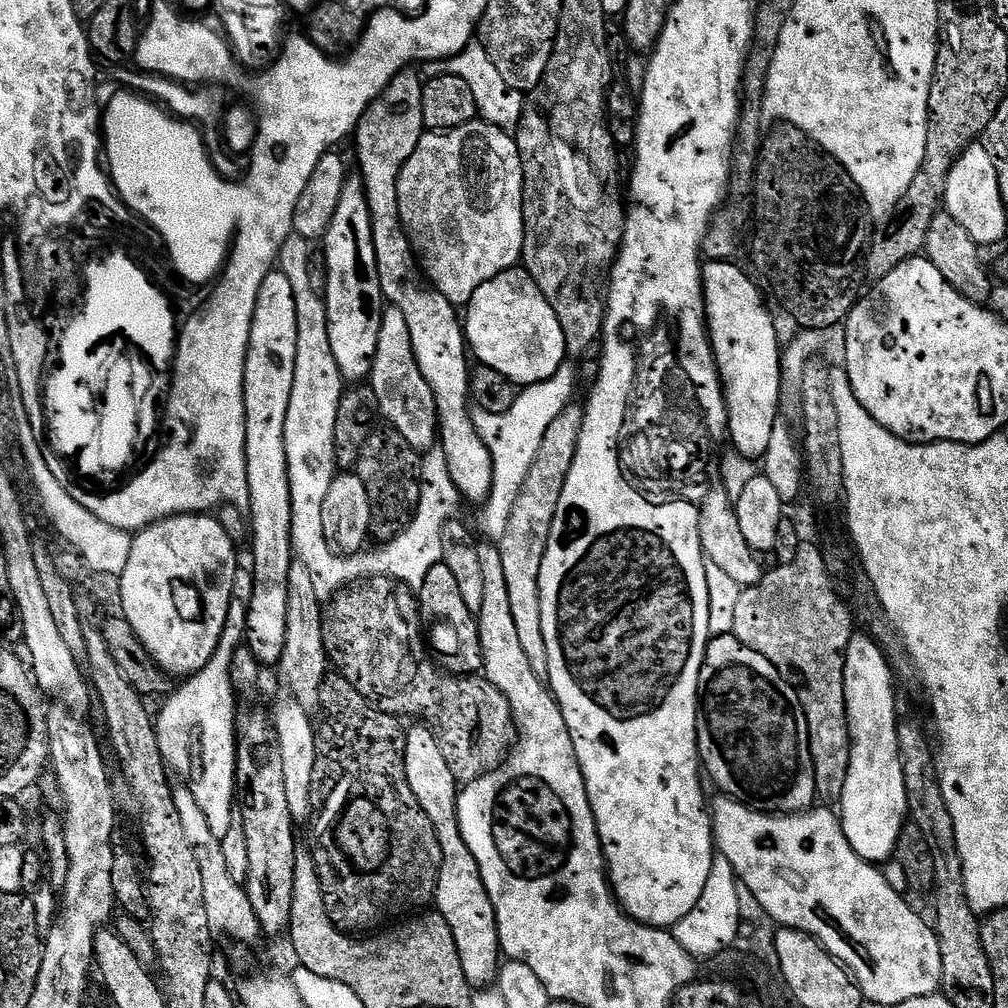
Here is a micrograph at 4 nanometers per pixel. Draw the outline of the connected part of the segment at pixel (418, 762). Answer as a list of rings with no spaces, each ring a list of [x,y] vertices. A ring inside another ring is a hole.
[[[416,722],[407,729],[404,742],[404,765],[406,778],[410,782],[410,790],[414,790],[414,798],[426,810],[427,817],[434,824],[434,834],[438,834],[439,845],[442,846],[442,870],[438,874],[438,882],[434,899],[435,911],[450,926],[450,934],[454,934],[454,946],[458,946],[458,958],[462,958],[462,974],[466,974],[466,982],[474,990],[488,990],[497,983],[502,963],[500,951],[500,935],[496,925],[494,906],[490,902],[490,894],[486,894],[486,886],[482,882],[482,874],[478,870],[478,862],[474,862],[474,854],[470,854],[470,846],[466,846],[466,838],[462,838],[462,830],[458,822],[458,806],[456,798],[458,785],[450,766],[446,766],[446,758],[442,758],[442,750],[438,750],[438,742],[432,729],[423,722]]]

